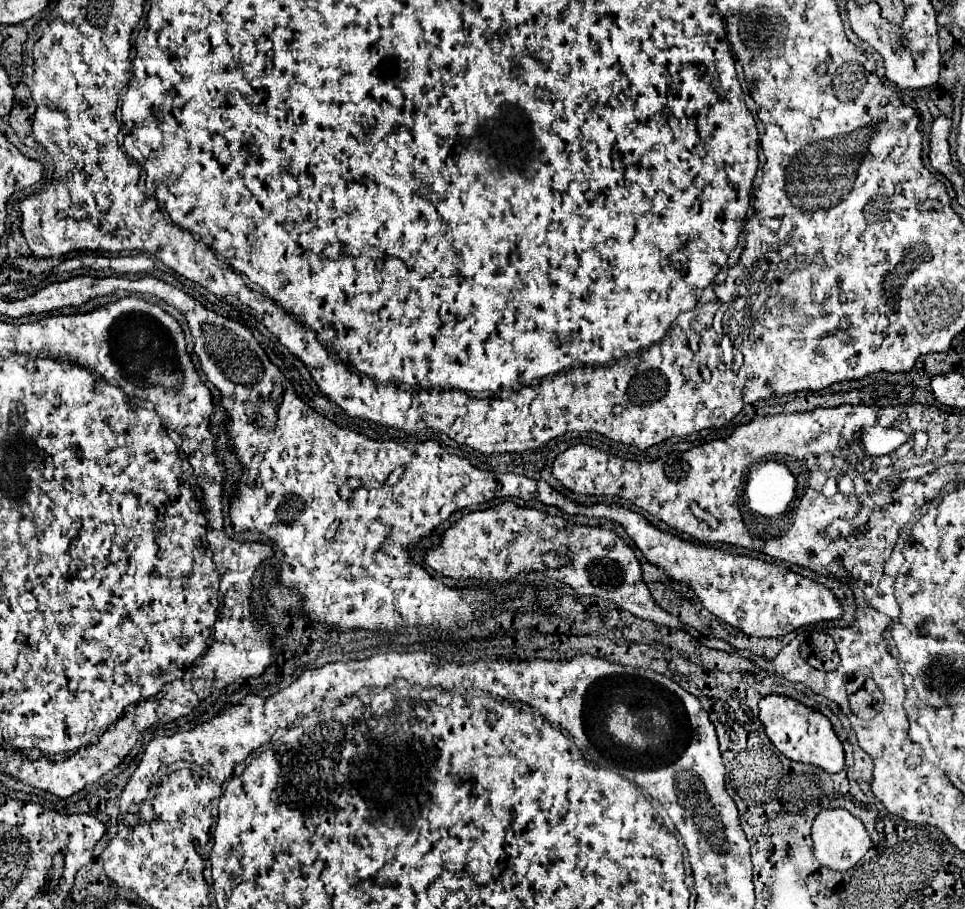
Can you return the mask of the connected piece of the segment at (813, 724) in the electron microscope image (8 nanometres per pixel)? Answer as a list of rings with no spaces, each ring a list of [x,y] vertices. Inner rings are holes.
[[[770,694],[770,696],[764,696],[760,700],[760,722],[762,722],[764,732],[770,738],[770,742],[786,758],[818,766],[830,774],[840,772],[844,768],[842,742],[838,740],[830,720],[826,716],[822,716],[820,712],[806,708],[804,704],[800,704],[792,698]]]

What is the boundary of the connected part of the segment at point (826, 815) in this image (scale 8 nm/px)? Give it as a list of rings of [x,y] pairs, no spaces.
[[[834,808],[834,810],[822,810],[812,824],[812,840],[814,840],[814,856],[822,866],[828,866],[832,870],[848,870],[852,868],[872,846],[870,834],[866,832],[864,824],[854,818],[848,810]]]

